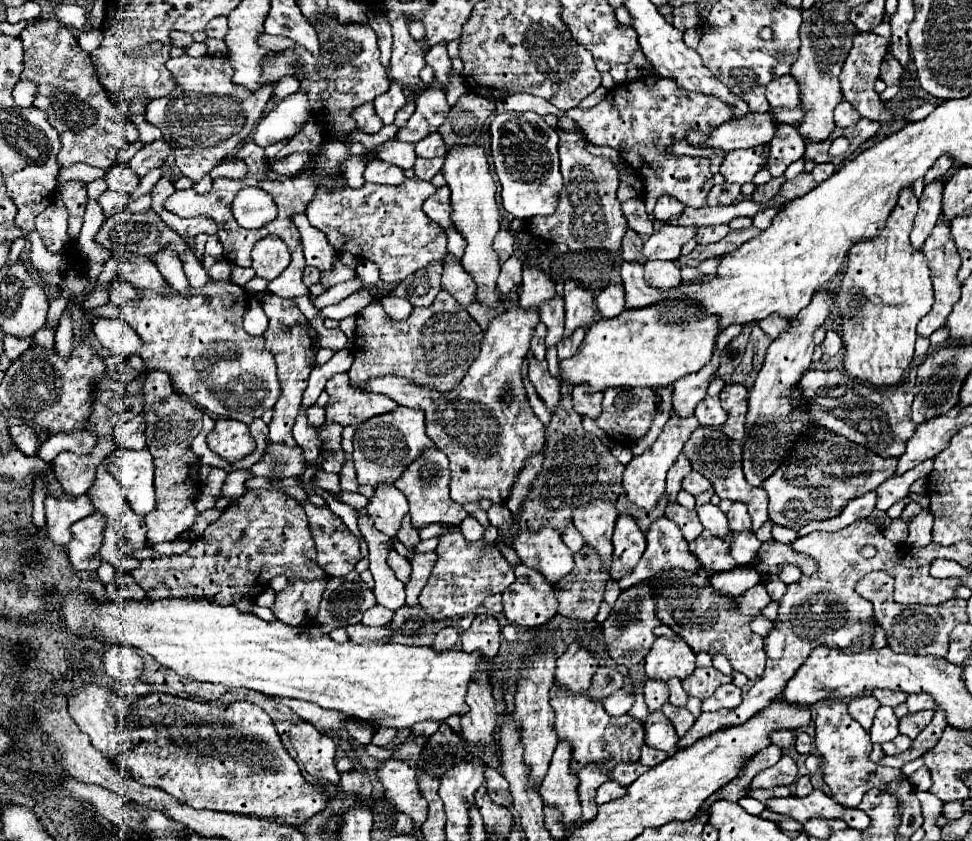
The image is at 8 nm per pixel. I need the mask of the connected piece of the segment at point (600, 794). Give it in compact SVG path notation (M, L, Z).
M608 780L598 788L596 804L604 804L608 800L614 800L614 798L618 798L618 794L626 794L626 788L618 786L618 782L614 782L614 780Z

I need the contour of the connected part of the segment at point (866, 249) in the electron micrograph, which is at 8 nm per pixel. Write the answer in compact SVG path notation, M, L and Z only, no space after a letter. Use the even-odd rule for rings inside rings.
M902 190L896 208L886 220L884 230L878 238L862 240L854 244L848 252L846 274L842 278L840 290L834 296L834 306L842 318L842 342L846 348L844 354L844 370L846 374L866 386L894 386L902 382L902 376L912 366L914 342L916 342L916 324L922 316L926 316L934 304L934 292L930 282L930 272L926 260L920 250L910 246L908 234L912 230L912 222L918 210L918 198L914 198L912 190Z

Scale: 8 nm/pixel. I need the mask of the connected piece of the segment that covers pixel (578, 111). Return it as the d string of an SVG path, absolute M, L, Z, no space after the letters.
M648 74L646 78L628 80L622 86L614 86L606 98L594 108L572 108L566 112L586 134L586 140L596 146L610 146L618 150L628 162L628 168L638 172L642 168L642 198L646 212L652 214L656 198L674 196L692 208L706 206L706 194L714 186L710 160L706 157L676 156L670 146L676 140L686 138L690 130L710 134L720 124L734 118L734 106L712 98L702 92L688 92L676 84L674 78L660 78Z

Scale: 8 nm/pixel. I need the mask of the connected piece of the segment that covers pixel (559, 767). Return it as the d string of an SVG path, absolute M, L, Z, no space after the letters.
M558 742L548 774L540 784L540 796L546 806L562 812L564 824L574 824L580 818L576 790L578 790L578 778L570 774L570 746L566 746L566 742Z

